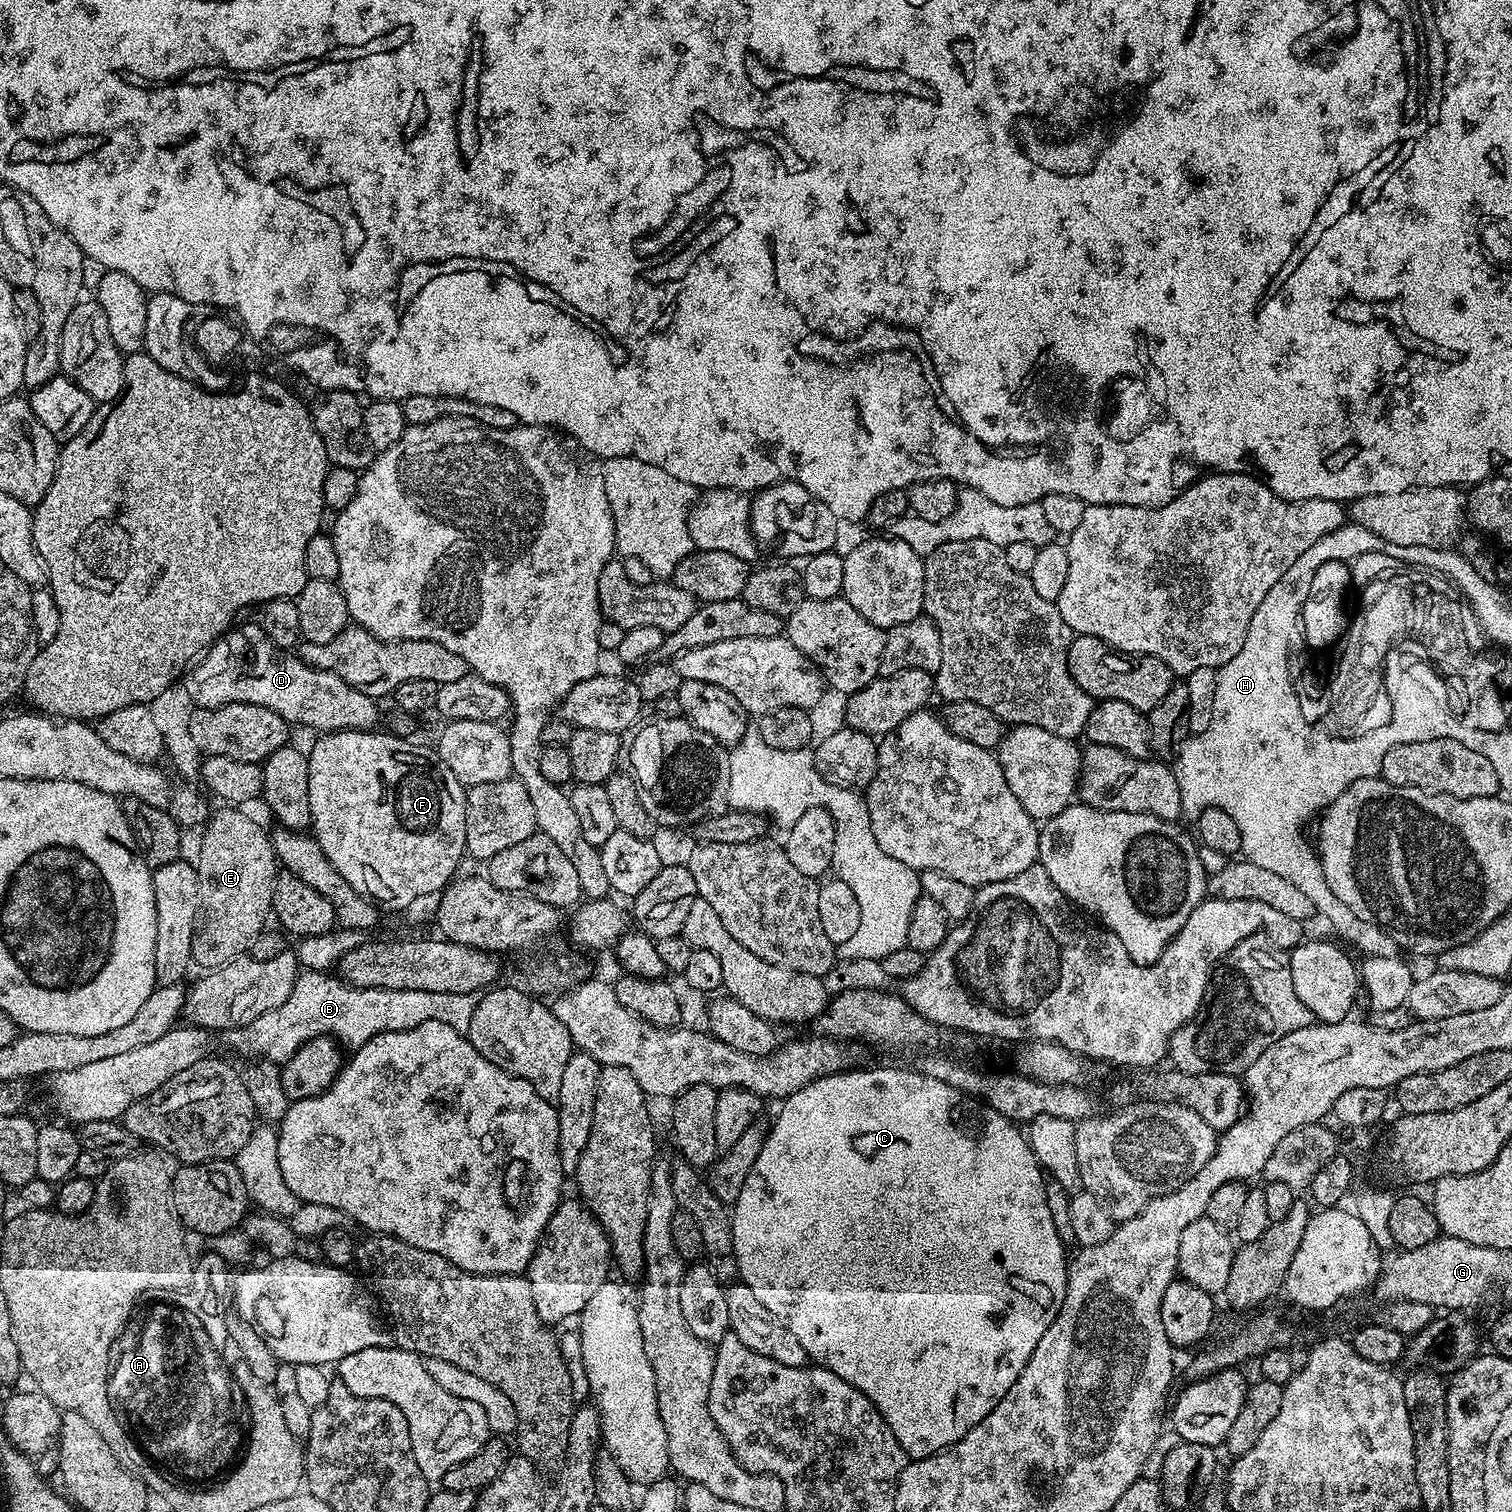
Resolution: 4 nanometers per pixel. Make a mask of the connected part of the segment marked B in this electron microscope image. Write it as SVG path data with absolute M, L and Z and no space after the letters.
M301 971L294 982L294 990L290 990L290 998L282 1002L274 1010L262 1014L262 1018L254 1018L244 1028L234 1028L227 1033L228 1044L237 1048L247 1058L267 1058L270 1061L283 1062L292 1057L298 1049L315 1036L330 1036L341 1045L359 1046L371 1036L394 1030L406 1030L418 1026L422 1022L442 1022L454 1030L467 1033L470 1018L474 1018L474 1006L477 997L473 993L434 994L430 990L390 990L389 988L355 988L353 984L345 984L339 975L328 972Z

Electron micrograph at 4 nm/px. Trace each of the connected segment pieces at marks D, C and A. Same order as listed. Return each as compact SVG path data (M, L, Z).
M259 623L248 624L241 632L229 630L220 639L208 645L203 655L183 673L182 683L196 708L221 708L227 704L266 706L266 710L274 710L274 714L288 721L289 725L301 724L304 728L317 728L317 733L320 734L345 730L372 730L379 725L376 723L380 720L380 712L376 709L377 701L373 697L362 694L362 690L342 682L338 674L318 670L301 660L299 655L276 647Z
M864 1068L861 1072L856 1071L845 1070L835 1072L833 1076L823 1076L802 1086L792 1096L783 1097L781 1104L784 1105L776 1116L776 1125L768 1128L762 1154L758 1154L758 1162L754 1162L754 1170L750 1170L746 1186L742 1186L742 1194L738 1194L736 1203L730 1208L734 1230L734 1254L738 1258L739 1279L746 1286L750 1286L750 1290L754 1290L754 1295L758 1297L758 1302L762 1302L762 1306L766 1306L766 1310L770 1310L770 1314L774 1314L774 1318L778 1318L778 1322L782 1322L782 1326L786 1326L786 1330L794 1334L794 1338L798 1338L798 1346L806 1350L809 1361L815 1362L821 1368L829 1368L831 1372L838 1374L838 1378L842 1378L842 1382L850 1382L850 1386L866 1394L866 1398L870 1398L872 1405L882 1414L886 1426L890 1426L894 1438L898 1438L898 1446L902 1446L905 1457L909 1461L921 1460L957 1444L971 1428L982 1422L982 1418L986 1418L986 1414L990 1414L990 1410L994 1410L994 1406L998 1406L998 1402L1002 1402L1002 1398L1006 1398L1010 1386L1018 1382L1022 1370L1026 1370L1026 1362L1030 1362L1030 1354L1034 1354L1038 1347L1042 1334L1050 1330L1050 1322L1054 1322L1054 1318L1058 1318L1058 1310L1062 1310L1070 1260L1067 1255L1064 1257L1066 1245L1058 1238L1053 1219L1050 1218L1050 1209L1046 1204L1046 1173L1037 1162L1034 1150L1028 1145L1027 1135L1021 1129L1019 1132L1016 1129L1019 1127L1013 1121L998 1114L998 1110L981 1107L967 1092L959 1092L954 1086L929 1076L923 1070L911 1072L908 1068Z
M160 1300L157 1304L150 1305L149 1308L142 1308L143 1307L141 1307L139 1311L133 1315L132 1319L124 1325L123 1332L120 1333L118 1339L113 1343L112 1351L110 1353L110 1367L108 1369L108 1397L111 1398L113 1405L115 1405L115 1407L122 1413L127 1427L134 1433L140 1447L144 1449L145 1453L147 1453L153 1461L159 1462L165 1469L173 1468L173 1470L177 1472L177 1474L175 1473L177 1477L185 1476L185 1478L180 1478L183 1478L188 1482L196 1482L192 1480L210 1480L208 1482L215 1481L217 1477L228 1468L226 1467L227 1464L230 1463L229 1465L231 1465L233 1461L237 1459L238 1453L242 1448L240 1424L236 1421L235 1414L232 1413L236 1408L236 1404L232 1401L231 1394L228 1393L227 1378L220 1376L224 1372L224 1364L220 1361L220 1358L222 1358L221 1353L211 1345L206 1330L202 1328L202 1323L198 1322L198 1318L194 1318L194 1316L187 1313L186 1310L180 1309L175 1302L168 1301L167 1304L166 1301Z

